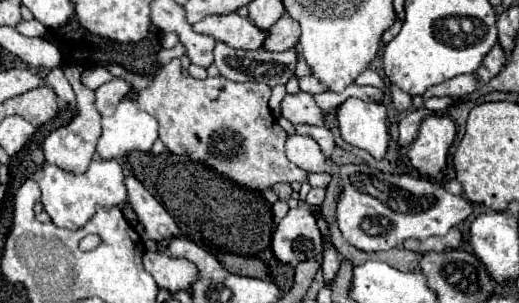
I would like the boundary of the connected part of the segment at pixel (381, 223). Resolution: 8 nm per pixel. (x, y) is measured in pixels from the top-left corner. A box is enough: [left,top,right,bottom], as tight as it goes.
[286,136,472,250]

